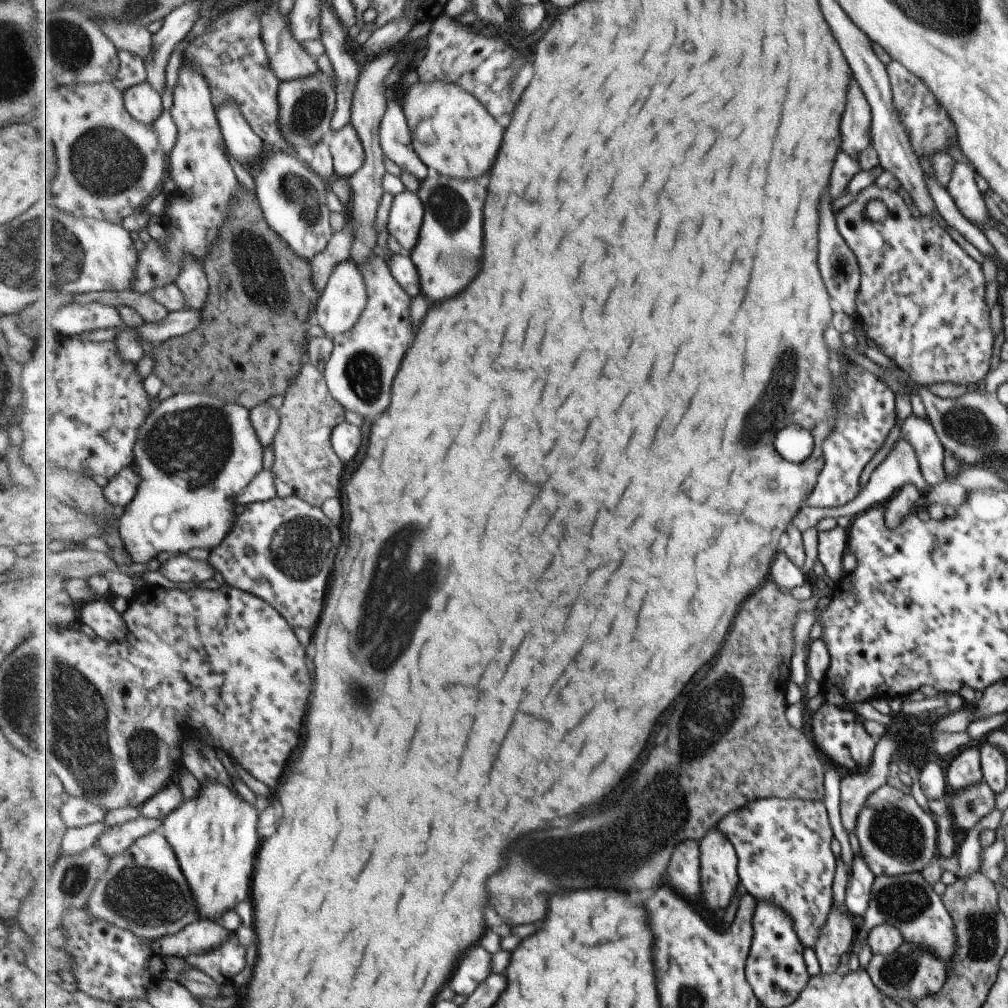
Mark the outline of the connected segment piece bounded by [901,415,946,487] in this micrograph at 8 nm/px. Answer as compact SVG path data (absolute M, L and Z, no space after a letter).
M910 415L901 426L901 438L914 447L926 482L931 487L942 484L946 480L943 465L945 448L929 419Z

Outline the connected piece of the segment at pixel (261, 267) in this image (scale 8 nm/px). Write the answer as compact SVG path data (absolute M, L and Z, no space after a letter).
M242 191L241 203L247 203L248 207L232 212L234 218L223 228L223 235L205 262L211 293L203 310L202 324L188 337L151 346L149 354L155 357L156 376L176 394L208 393L252 412L267 404L272 396L285 396L292 379L296 381L304 372L313 343L306 326L316 323L322 294L314 284L312 262L298 256L288 241L272 228L258 196Z

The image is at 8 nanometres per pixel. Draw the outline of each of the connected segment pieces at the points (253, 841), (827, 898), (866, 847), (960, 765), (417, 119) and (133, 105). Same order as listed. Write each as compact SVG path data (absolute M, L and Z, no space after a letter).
M206 784L204 792L198 800L184 804L180 810L173 812L164 820L162 830L168 840L180 852L180 862L184 864L184 872L188 872L188 880L192 880L191 889L196 892L196 900L200 900L200 914L208 920L218 920L224 912L236 910L242 902L246 902L252 894L256 856L260 852L260 834L258 834L260 814L256 806L246 802L242 796L232 792L222 784Z
M772 797L756 800L740 811L732 812L720 822L719 828L731 838L740 857L741 883L757 900L766 900L782 907L794 920L800 938L808 950L819 942L820 931L830 919L833 907L834 854L830 850L832 826L828 810L822 802L808 802L806 799L783 799Z
M884 783L860 810L856 825L860 854L874 876L896 876L922 872L938 856L938 829L931 814L925 812L912 795Z
M969 746L960 751L946 770L946 780L948 791L954 793L982 781L980 749L977 746Z
M418 81L406 93L405 113L412 130L420 130L422 122L431 116L438 116L438 144L436 141L422 144L417 137L417 151L432 169L448 178L480 180L488 176L498 160L502 148L504 126L488 112L489 108L475 95L454 81L438 81L427 85Z
M149 81L129 88L125 96L127 109L140 122L153 125L164 114L163 94Z

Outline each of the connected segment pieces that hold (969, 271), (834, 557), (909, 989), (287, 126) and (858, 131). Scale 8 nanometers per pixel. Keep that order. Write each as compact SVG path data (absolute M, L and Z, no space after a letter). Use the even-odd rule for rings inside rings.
M874 184L862 189L857 194L857 198L854 202L839 210L835 216L835 221L837 222L837 229L839 230L840 236L846 241L846 244L857 258L861 276L857 294L857 314L859 315L867 338L874 340L881 348L880 351L888 356L888 358L891 358L904 372L908 372L912 379L922 387L936 383L956 383L964 387L971 382L982 384L989 369L994 337L990 330L989 312L984 299L986 280L982 273L981 264L970 257L960 245L950 237L950 234L940 226L936 219L932 217L923 218L923 216L914 218L910 208L906 206L906 202L900 197L898 191L895 190L879 188ZM874 198L876 198L876 200L882 200L882 202L888 206L889 215L880 222L872 222L872 220L868 220L864 214L867 202L874 200Z
M839 525L817 534L818 558L826 574L837 583L842 578L842 556L846 550L846 542L849 542L846 536L846 530Z
M903 941L900 948L897 948L892 954L873 955L865 971L882 994L893 1001L898 997L912 1003L940 992L947 979L945 965L931 951L906 941Z
M320 71L318 74L295 81L283 81L280 91L281 114L279 122L289 140L290 149L294 146L311 146L322 143L332 136L333 122L339 109L338 86L334 88L334 80Z
M852 80L848 84L848 106L842 118L842 152L846 152L854 162L858 162L858 156L862 150L871 145L872 113L870 104L866 104L866 98L858 84Z

